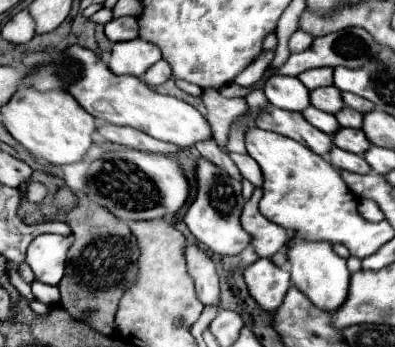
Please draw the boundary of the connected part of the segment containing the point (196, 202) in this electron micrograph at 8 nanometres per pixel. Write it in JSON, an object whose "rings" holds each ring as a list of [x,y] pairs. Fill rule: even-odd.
{"rings":[[[201,158],[197,162],[195,168],[195,178],[197,178],[197,194],[191,202],[191,206],[187,208],[183,220],[187,224],[187,228],[191,230],[191,234],[209,250],[217,252],[217,254],[227,254],[227,256],[235,256],[239,254],[249,242],[249,234],[241,228],[239,216],[243,210],[243,196],[241,196],[241,182],[235,178],[223,178],[229,176],[225,170],[221,170],[219,166],[215,166],[213,162]]]}

